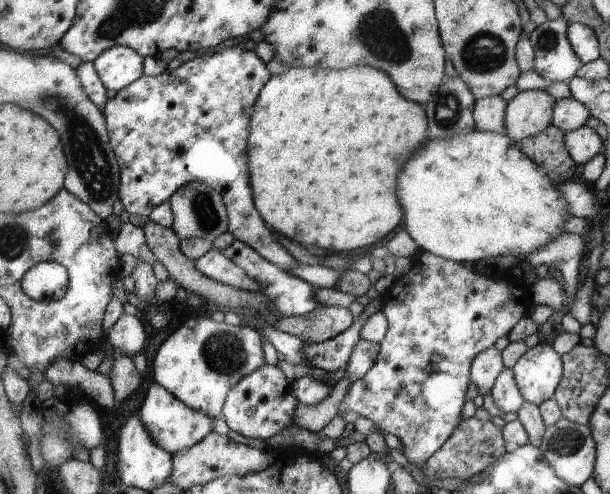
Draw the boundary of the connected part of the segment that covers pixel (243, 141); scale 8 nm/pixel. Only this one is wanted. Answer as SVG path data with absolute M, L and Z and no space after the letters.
M239 46L226 47L221 52L211 50L202 56L195 56L177 69L165 69L156 76L140 76L127 87L108 99L103 107L107 121L109 140L119 158L120 200L129 214L147 218L153 208L170 200L186 184L197 181L205 183L221 193L228 212L228 230L236 240L248 244L253 250L284 270L299 268L289 252L283 250L281 240L277 242L273 230L261 218L253 202L253 190L247 168L247 136L253 106L269 82L271 74L265 62L255 51L243 50Z

